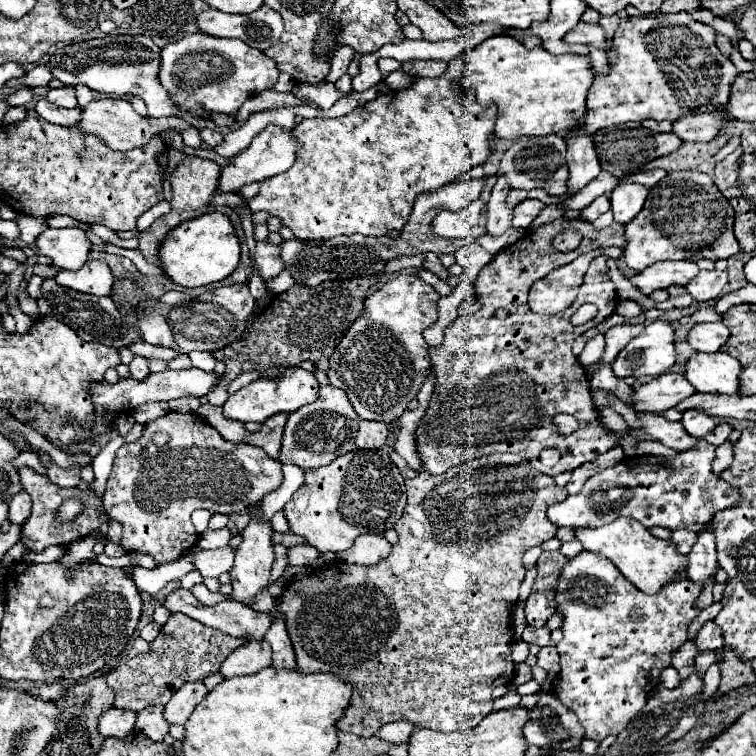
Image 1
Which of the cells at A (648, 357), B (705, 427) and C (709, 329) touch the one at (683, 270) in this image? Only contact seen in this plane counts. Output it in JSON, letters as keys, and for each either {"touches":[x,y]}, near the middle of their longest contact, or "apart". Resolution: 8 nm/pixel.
{"A":"apart","B":"apart","C":"apart"}

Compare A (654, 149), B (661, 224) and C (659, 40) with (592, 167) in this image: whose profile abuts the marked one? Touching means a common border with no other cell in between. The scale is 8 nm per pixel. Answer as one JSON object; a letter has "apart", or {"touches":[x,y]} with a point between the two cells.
{"A":{"touches":[595,152]},"B":"apart","C":{"touches":[583,131]}}

